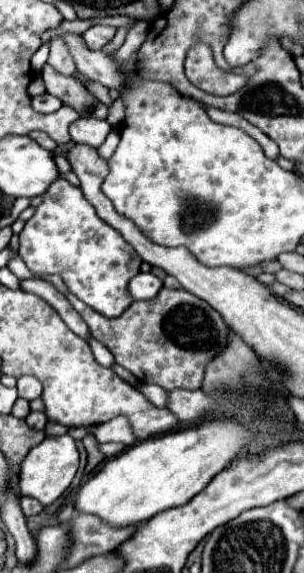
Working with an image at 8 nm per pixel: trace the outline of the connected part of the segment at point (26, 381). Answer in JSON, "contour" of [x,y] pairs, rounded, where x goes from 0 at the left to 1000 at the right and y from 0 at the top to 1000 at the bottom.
{"contour":[[[66,658],[53,675],[59,675],[59,693],[72,693],[86,700],[105,700],[105,696],[132,693],[132,686],[138,686],[138,672],[112,658]]]}

